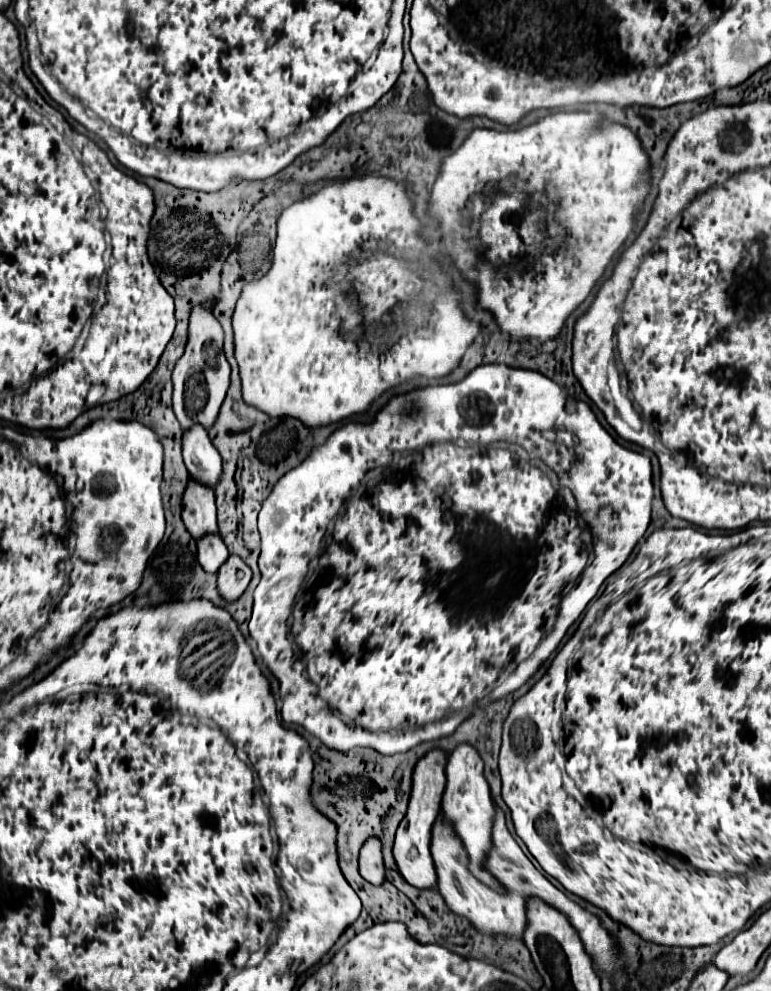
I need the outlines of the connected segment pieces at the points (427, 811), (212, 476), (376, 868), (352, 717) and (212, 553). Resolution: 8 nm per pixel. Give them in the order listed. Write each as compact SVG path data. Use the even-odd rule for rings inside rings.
M430 751L426 757L422 757L422 761L418 761L418 769L414 769L414 785L412 785L412 795L408 803L408 813L396 831L394 859L396 859L398 871L406 879L406 883L410 883L420 891L424 889L430 891L430 889L436 889L438 885L430 845L432 845L432 829L440 815L440 801L442 801L444 783L446 783L444 767L446 767L446 757L442 751Z
M194 427L184 433L182 455L188 473L196 483L206 485L210 489L218 487L222 477L222 457L212 445L206 429Z
M370 839L364 843L360 851L360 875L374 885L382 885L384 881L384 863L382 863L382 847L378 839Z
M486 364L476 367L472 369L462 381L458 381L458 383L452 383L452 385L424 385L424 387L418 387L418 389L414 389L414 391L410 391L410 393L404 393L404 395L394 395L376 415L374 415L374 419L370 421L370 423L360 423L360 421L352 421L352 423L346 423L346 425L342 425L340 429L336 429L328 439L326 439L326 443L324 445L318 445L318 447L314 447L314 451L294 469L294 471L288 471L276 485L274 485L274 489L272 489L272 493L266 497L266 501L264 501L264 505L262 505L262 509L260 509L260 515L258 515L258 531L260 531L260 537L262 537L262 553L260 553L260 559L258 559L258 565L260 565L260 573L262 573L262 579L260 579L260 583L258 583L258 587L256 587L256 591L254 591L254 613L252 613L252 619L250 619L250 637L256 641L256 645L258 645L258 651L260 651L260 655L262 655L262 659L264 659L264 663L268 665L268 669L272 671L272 675L280 681L280 699L282 699L282 719L284 719L284 723L290 723L290 725L300 725L300 727L304 727L306 731L310 731L312 735L316 735L324 745L328 745L330 749L336 749L336 751L350 751L350 749L354 749L354 747L370 747L370 749L376 749L378 753L382 753L382 755L394 755L394 753L406 753L406 751L410 751L410 749L414 749L416 745L420 745L420 743L424 743L424 741L436 741L436 739L440 739L440 737L448 737L448 735L452 735L454 731L456 731L456 727L468 717L466 713L456 713L456 711L460 711L460 709L472 709L474 705L476 705L476 701L480 701L480 699L484 699L494 687L494 691L486 697L486 705L488 703L492 703L492 701L498 701L498 699L504 699L504 697L508 697L508 695L512 695L516 689L520 689L534 673L538 673L538 669L546 663L546 661L550 661L552 659L552 655L558 651L558 647L560 647L560 643L562 643L562 639L566 637L566 633L568 633L568 629L570 629L570 625L574 625L578 619L580 619L580 615L584 613L584 609L588 607L588 603L596 597L596 593L598 593L598 589L602 587L602 583L614 573L614 571L618 571L624 563L626 563L626 559L630 557L630 553L632 553L632 549L636 547L636 543L638 543L638 539L646 533L646 529L648 529L648 525L650 525L650 513L652 513L652 499L654 499L654 485L652 485L652 463L650 463L650 459L646 457L646 455L642 455L642 453L638 453L638 451L632 451L632 449L626 449L626 447L622 447L620 443L616 443L610 435L608 435L608 431L596 421L596 417L594 417L594 413L592 413L592 409L584 403L583 401L574 399L574 397L570 397L570 395L566 395L554 381L550 381L548 377L544 377L542 373L538 373L538 371L528 371L528 369L520 369L520 367L509 367L503 364ZM460 439L464 439L464 441L476 441L476 443L492 443L492 441L508 441L508 443L518 443L518 445L522 445L526 451L528 451L528 455L534 459L534 453L548 453L548 465L552 467L552 469L556 469L556 473L562 477L562 483L560 485L566 485L572 493L574 493L574 497L576 497L576 501L578 501L578 507L580 507L580 513L582 513L582 517L586 519L586 523L590 525L590 529L592 529L592 535L594 535L594 561L592 561L592 565L588 567L588 551L586 551L586 547L584 547L584 543L582 543L582 539L580 539L580 535L582 535L582 527L580 527L580 521L576 519L576 517L570 517L564 509L562 509L562 505L560 505L560 499L558 499L558 491L552 487L552 483L550 483L550 479L548 479L548 475L542 471L542 469L522 469L522 457L518 457L518 467L514 469L514 457L512 457L512 453L506 453L506 449L504 451L492 451L492 447L490 449L482 449L480 445L466 445L464 441L460 441ZM318 555L318 563L316 563L316 567L312 569L312 573L324 573L324 581L322 579L318 579L318 581L314 581L314 583L308 583L308 581L304 581L306 579L306 573L308 573L308 563L310 563L310 559L312 557L316 557ZM516 657L518 657L518 663L522 661L522 665L518 665L518 669L514 669L514 673L510 675L510 667L512 667L512 663L516 663ZM358 717L366 717L366 727L362 727L360 725L360 721L358 721ZM350 727L362 727L362 729L366 729L366 731L384 731L384 733L362 733L362 729L350 729ZM396 729L416 729L414 733L410 733L410 731L400 731L400 733L390 733L390 731L396 731Z
M208 537L206 541L198 541L198 563L206 573L218 573L228 555L230 553L220 537Z

